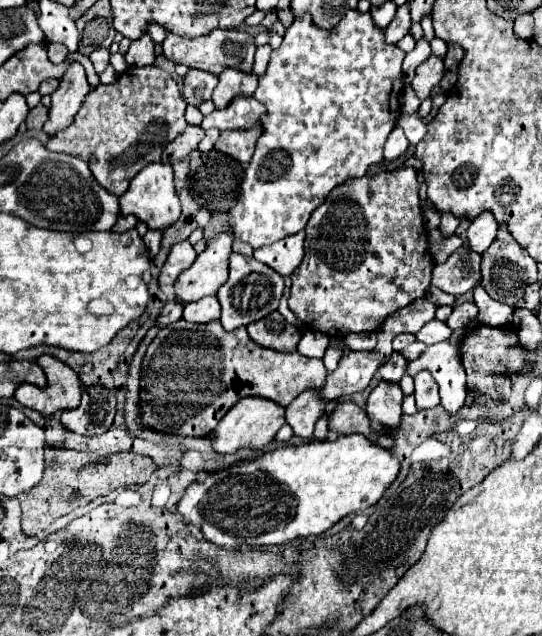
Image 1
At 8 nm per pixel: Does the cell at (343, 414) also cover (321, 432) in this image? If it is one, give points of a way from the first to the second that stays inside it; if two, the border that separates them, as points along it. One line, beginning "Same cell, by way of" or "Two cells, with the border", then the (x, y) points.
Two cells, with the border (331, 413), (329, 424), (329, 428), (331, 430)

